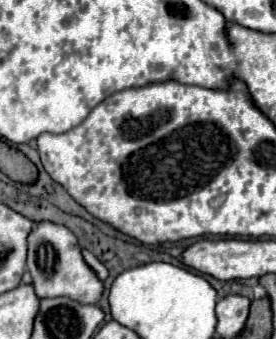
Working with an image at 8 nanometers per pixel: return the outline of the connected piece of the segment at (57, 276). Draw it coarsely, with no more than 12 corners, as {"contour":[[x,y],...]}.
{"contour":[[53,222],[29,234],[39,298],[97,304],[103,282],[77,236]]}

